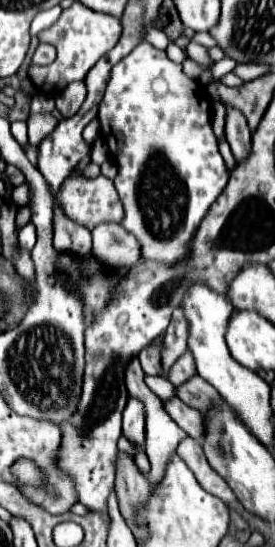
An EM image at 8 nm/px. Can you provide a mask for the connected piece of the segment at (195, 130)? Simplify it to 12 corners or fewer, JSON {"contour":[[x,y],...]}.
{"contour":[[143,41],[99,123],[121,225],[183,259],[229,181],[205,87]]}

